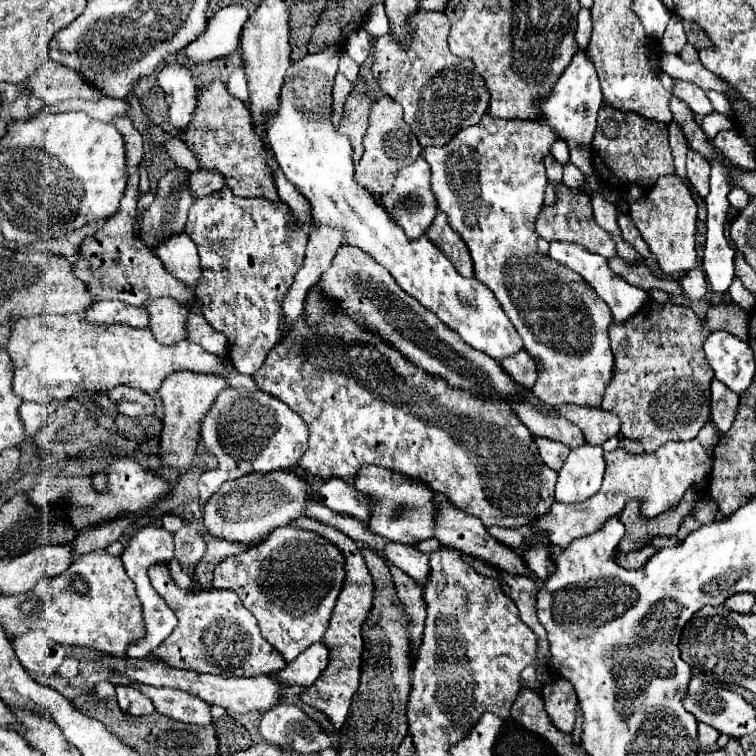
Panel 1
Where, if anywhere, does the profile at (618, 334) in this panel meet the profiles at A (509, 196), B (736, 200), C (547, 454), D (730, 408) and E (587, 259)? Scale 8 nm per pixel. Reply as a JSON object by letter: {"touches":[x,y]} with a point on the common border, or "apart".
{"A":{"touches":[613,362]},"B":"apart","C":"apart","D":{"touches":[709,399]},"E":{"touches":[634,316]}}

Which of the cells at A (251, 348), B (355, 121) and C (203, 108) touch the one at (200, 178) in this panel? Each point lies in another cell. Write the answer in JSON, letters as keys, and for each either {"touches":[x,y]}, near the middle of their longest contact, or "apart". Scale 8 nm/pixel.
{"A":{"touches":[211,193]},"B":"apart","C":{"touches":[218,171]}}

